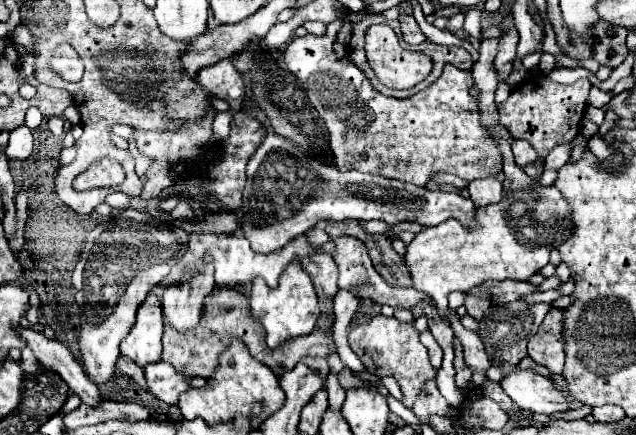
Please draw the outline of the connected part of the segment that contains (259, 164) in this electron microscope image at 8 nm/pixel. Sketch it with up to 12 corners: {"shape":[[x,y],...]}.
{"shape":[[270,132],[240,228],[276,252],[318,222],[478,228],[472,200],[304,154]]}

